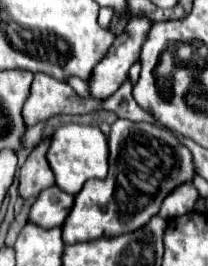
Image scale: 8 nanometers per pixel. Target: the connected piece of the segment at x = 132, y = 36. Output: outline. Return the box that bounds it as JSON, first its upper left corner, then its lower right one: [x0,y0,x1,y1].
[88,19,152,99]

